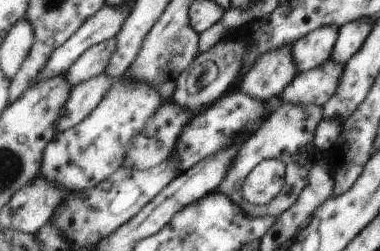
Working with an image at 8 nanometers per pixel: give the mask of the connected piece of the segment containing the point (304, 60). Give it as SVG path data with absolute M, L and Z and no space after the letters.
M323 26L296 41L293 46L293 59L297 71L311 71L330 61L340 31L340 26Z

